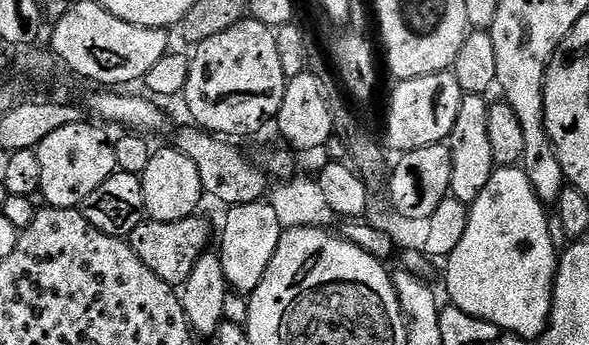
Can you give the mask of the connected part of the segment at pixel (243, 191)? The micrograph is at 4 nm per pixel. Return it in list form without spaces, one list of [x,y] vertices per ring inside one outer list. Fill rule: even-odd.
[[[188,125],[174,136],[172,145],[189,159],[195,160],[196,167],[199,169],[202,191],[208,197],[210,195],[227,208],[262,201],[266,197],[268,177],[258,165],[256,167],[235,147],[238,145],[202,130],[196,125]]]

